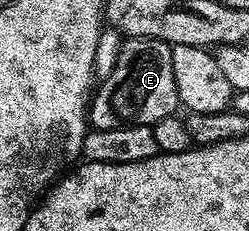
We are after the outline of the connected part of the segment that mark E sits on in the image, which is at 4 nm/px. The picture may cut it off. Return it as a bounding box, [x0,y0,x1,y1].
[89,36,180,130]

